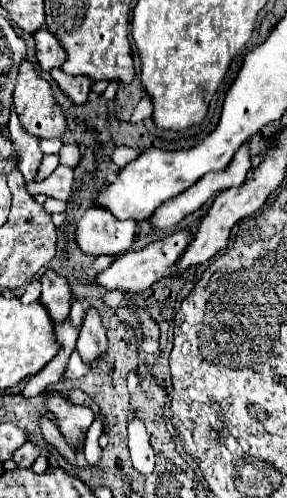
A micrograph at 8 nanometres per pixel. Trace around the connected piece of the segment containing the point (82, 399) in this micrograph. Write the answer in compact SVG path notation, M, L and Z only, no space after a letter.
M78 389L70 391L70 393L68 393L68 399L70 399L72 403L78 403L78 405L86 405L86 407L90 407L90 409L94 411L94 419L102 421L102 425L104 425L104 433L108 433L108 427L106 427L106 419L104 419L104 415L100 413L100 407L94 403L94 399L90 399L90 397L88 397L84 391L78 391Z

